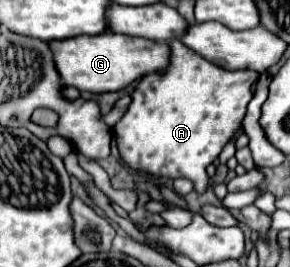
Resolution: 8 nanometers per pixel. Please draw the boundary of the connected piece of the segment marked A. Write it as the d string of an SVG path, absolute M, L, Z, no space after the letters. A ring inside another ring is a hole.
M180 40L170 44L172 58L164 74L144 76L132 92L132 104L114 126L124 164L152 176L190 178L198 192L206 190L206 166L242 128L246 106L252 100L252 86L258 72L224 70L198 56Z

